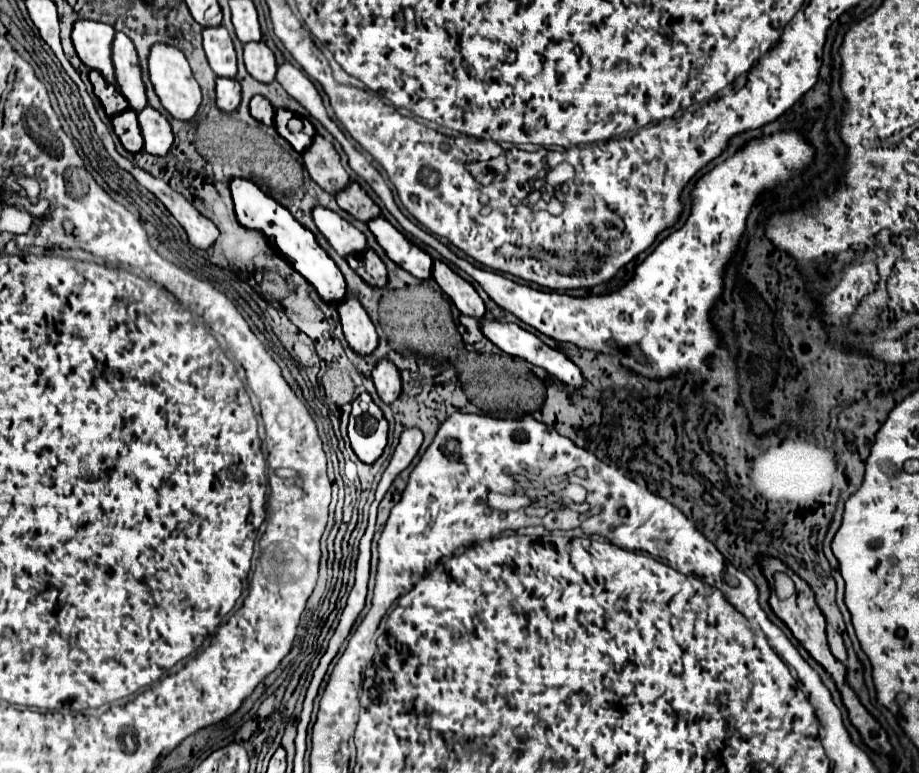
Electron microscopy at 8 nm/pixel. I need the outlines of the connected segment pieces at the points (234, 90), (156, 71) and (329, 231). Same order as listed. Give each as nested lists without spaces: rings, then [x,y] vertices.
[[[216,80],[216,106],[222,112],[234,112],[240,106],[240,84],[236,80]]]
[[[154,44],[150,50],[150,58],[148,58],[148,66],[150,66],[150,80],[154,84],[154,90],[162,102],[162,106],[180,122],[190,122],[200,104],[202,104],[202,92],[198,82],[194,80],[192,68],[186,60],[186,56],[174,48],[174,46],[166,46],[166,44]]]
[[[316,206],[312,210],[312,218],[314,218],[314,224],[318,226],[318,230],[330,242],[330,246],[342,258],[362,254],[368,248],[366,236],[358,228],[354,228],[350,222],[340,218],[336,212],[322,208],[322,206]]]

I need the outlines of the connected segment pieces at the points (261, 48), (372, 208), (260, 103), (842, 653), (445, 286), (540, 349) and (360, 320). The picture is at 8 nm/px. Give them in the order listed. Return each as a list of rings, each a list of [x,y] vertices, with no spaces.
[[[250,42],[244,44],[244,64],[252,78],[256,78],[262,84],[274,82],[278,64],[274,52],[264,42]]]
[[[350,182],[348,188],[344,188],[336,196],[336,202],[342,210],[346,210],[350,216],[354,216],[360,222],[370,222],[380,216],[380,208],[370,200],[370,196],[356,182]]]
[[[254,96],[250,100],[250,114],[258,122],[262,122],[266,126],[274,126],[274,114],[276,114],[276,110],[272,108],[272,104],[264,96]]]
[[[828,630],[826,632],[826,638],[828,638],[828,646],[830,646],[830,652],[840,660],[840,662],[846,662],[846,648],[844,648],[844,642],[842,642],[842,636],[834,630]]]
[[[436,260],[434,268],[432,268],[432,276],[438,282],[438,286],[442,288],[442,292],[454,302],[454,306],[472,318],[482,318],[486,312],[486,306],[482,302],[482,298],[478,296],[478,292],[474,290],[474,286],[470,282],[466,282],[462,276],[458,276],[446,262]]]
[[[482,322],[482,332],[484,336],[494,342],[502,352],[510,354],[510,356],[516,356],[516,358],[522,358],[538,368],[544,368],[550,376],[556,376],[560,382],[564,382],[566,386],[574,386],[574,388],[582,388],[584,386],[584,376],[580,372],[580,368],[570,360],[566,358],[566,354],[562,354],[560,350],[554,350],[550,346],[546,346],[538,336],[530,334],[528,330],[520,328],[518,324],[502,324],[502,322]]]
[[[346,296],[346,300],[338,304],[338,314],[350,348],[360,356],[370,356],[378,346],[378,334],[358,298]]]

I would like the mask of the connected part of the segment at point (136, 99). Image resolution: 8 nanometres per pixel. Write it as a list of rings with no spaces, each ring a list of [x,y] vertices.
[[[116,32],[112,44],[112,60],[120,92],[126,96],[134,112],[142,112],[148,106],[146,86],[142,82],[142,70],[138,54],[134,50],[134,42],[124,32]]]

